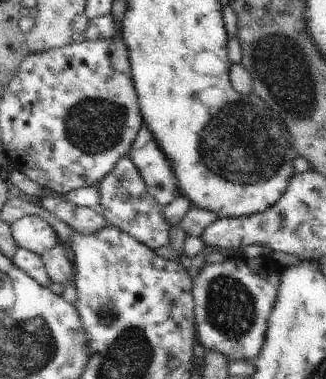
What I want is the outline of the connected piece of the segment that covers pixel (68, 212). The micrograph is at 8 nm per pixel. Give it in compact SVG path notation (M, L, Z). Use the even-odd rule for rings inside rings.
M49 195L49 197L43 197L42 206L81 235L99 233L99 229L109 225L107 219L101 213L98 213L95 208L71 204L61 196Z

